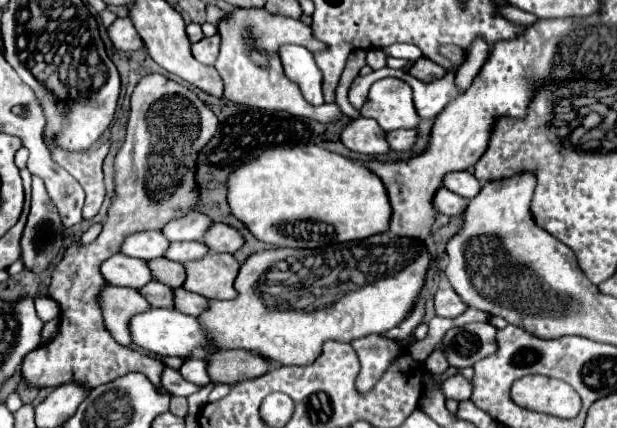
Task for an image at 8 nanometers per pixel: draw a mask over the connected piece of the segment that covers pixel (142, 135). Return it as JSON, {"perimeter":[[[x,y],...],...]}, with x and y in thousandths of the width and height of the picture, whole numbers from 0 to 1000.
{"perimeter":[[[241,173],[235,178],[216,224],[212,224],[212,266],[209,266],[209,290],[206,290],[206,322],[199,341],[193,346],[186,364],[186,453],[180,463],[177,481],[177,509],[167,528],[167,542],[147,565],[147,570],[131,570],[118,565],[102,603],[92,612],[92,621],[83,636],[83,664],[79,664],[79,692],[96,706],[99,715],[99,738],[96,738],[96,776],[83,799],[66,804],[53,822],[47,822],[37,841],[34,855],[34,883],[53,902],[53,907],[92,907],[109,893],[125,893],[141,911],[157,907],[160,897],[173,897],[193,879],[203,879],[206,869],[232,869],[254,907],[258,902],[258,879],[267,860],[261,841],[251,841],[251,832],[238,832],[225,813],[209,813],[183,794],[177,771],[167,757],[167,734],[160,715],[160,682],[173,668],[173,654],[167,650],[160,621],[190,593],[196,584],[196,570],[206,551],[232,537],[261,537],[264,523],[287,514],[310,495],[319,472],[323,472],[323,430],[319,430],[319,364],[332,346],[332,336],[348,318],[355,294],[352,271],[303,206],[293,201],[261,173]]]}

